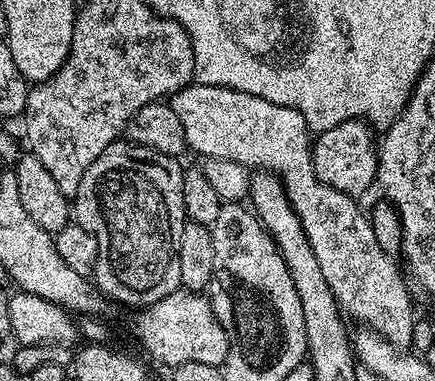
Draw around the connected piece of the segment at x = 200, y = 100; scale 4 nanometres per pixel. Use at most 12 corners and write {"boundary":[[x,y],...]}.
{"boundary":[[200,84],[185,144],[280,178],[341,310],[413,338],[410,283],[301,113]]}

